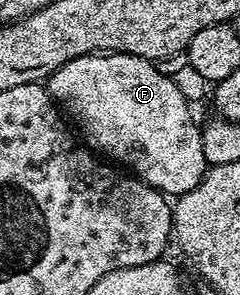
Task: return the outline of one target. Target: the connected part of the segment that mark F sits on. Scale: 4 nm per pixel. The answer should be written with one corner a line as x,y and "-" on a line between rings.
112,51
76,57
68,61
68,65
60,65
60,69
50,75
48,90
59,108
71,120
74,118
78,122
77,130
80,135
82,130
81,138
85,146
99,156
121,165
163,195
177,197
196,189
208,170
208,164
204,157
199,124
194,124
190,103
185,93
174,83
177,82
171,76
160,73
160,69
151,60

